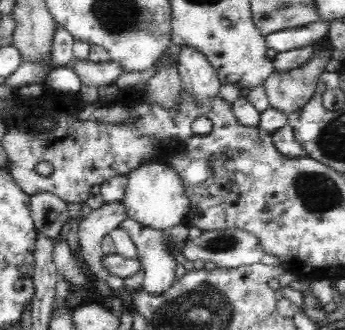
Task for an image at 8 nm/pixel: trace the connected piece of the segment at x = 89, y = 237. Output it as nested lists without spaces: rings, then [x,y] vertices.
[[[122,202],[103,203],[101,208],[93,210],[88,216],[79,217],[79,255],[86,266],[87,273],[92,275],[91,283],[95,292],[99,292],[106,304],[110,303],[112,292],[106,284],[108,273],[101,263],[104,255],[100,250],[100,244],[111,230],[120,228],[127,218],[128,215]]]

